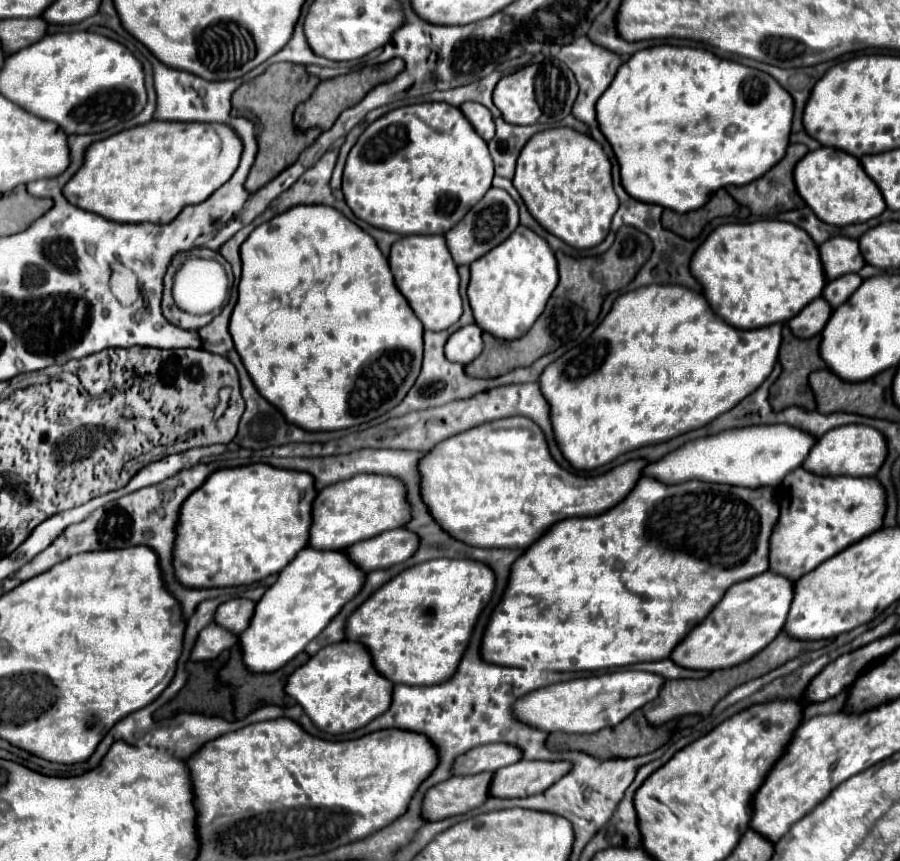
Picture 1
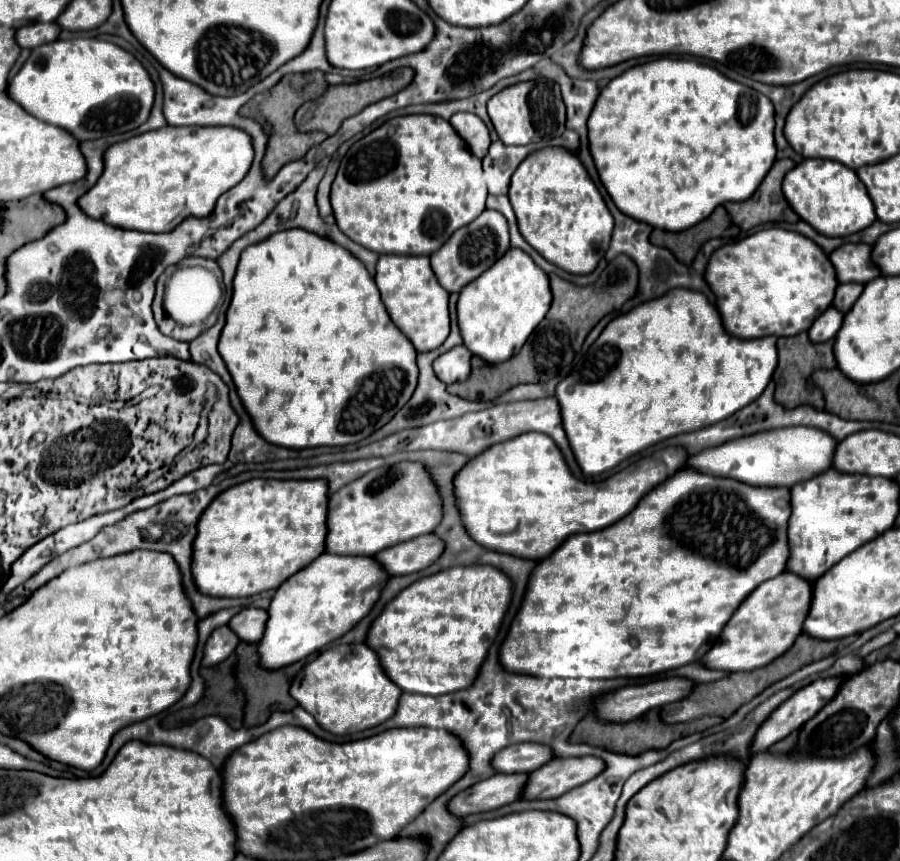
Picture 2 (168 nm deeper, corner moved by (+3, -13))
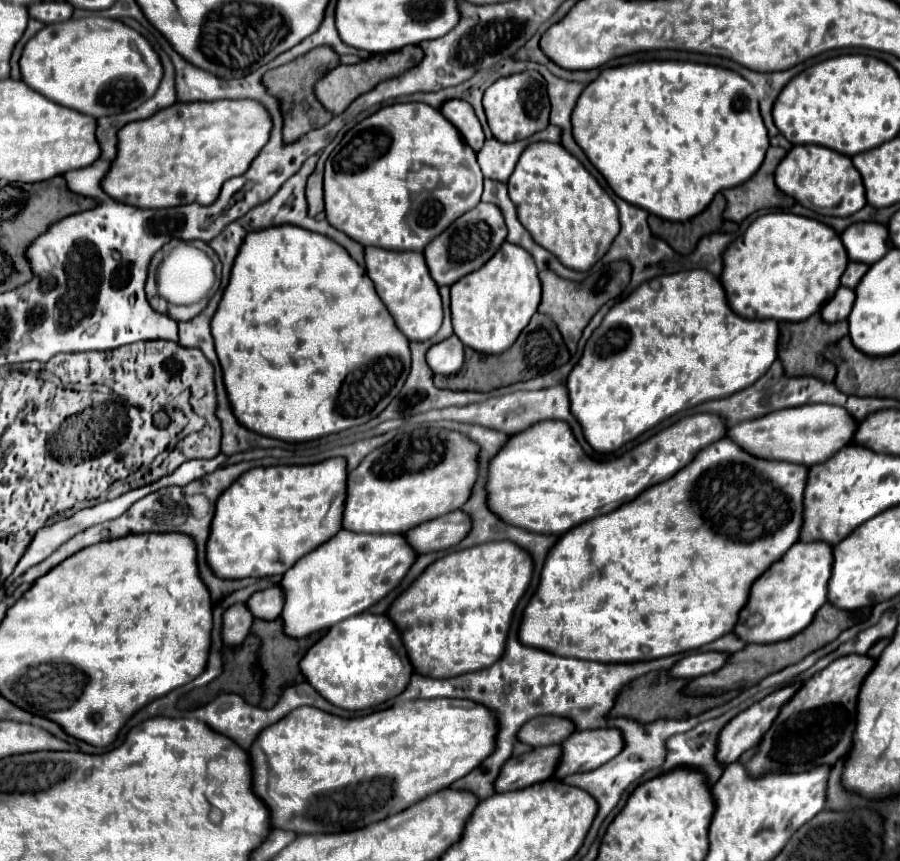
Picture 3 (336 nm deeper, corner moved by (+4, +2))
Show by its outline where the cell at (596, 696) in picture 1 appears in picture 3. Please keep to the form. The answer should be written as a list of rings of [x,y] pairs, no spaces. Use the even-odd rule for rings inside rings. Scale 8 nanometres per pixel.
[[[706,651],[706,653],[694,653],[684,657],[680,663],[672,667],[674,677],[700,677],[718,671],[722,665],[726,665],[730,653],[726,651]]]

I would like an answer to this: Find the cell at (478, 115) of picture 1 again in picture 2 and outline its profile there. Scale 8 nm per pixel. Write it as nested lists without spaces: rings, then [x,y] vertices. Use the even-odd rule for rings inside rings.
[[[457,112],[451,116],[451,126],[457,130],[457,134],[467,142],[469,150],[477,156],[477,158],[483,158],[489,150],[489,130],[487,126],[475,116],[475,114],[469,114],[469,112]]]

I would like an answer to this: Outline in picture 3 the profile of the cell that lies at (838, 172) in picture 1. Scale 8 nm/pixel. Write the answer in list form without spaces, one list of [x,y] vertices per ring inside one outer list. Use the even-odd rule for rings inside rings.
[[[794,145],[780,161],[774,173],[776,185],[782,193],[794,197],[804,207],[832,217],[848,217],[866,205],[864,183],[854,169],[850,157],[820,145]]]

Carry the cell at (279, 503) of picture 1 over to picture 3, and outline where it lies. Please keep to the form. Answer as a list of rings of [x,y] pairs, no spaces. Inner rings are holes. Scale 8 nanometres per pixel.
[[[344,457],[326,459],[314,465],[278,465],[246,471],[218,497],[216,503],[216,515],[206,549],[206,557],[214,573],[222,579],[284,575],[298,559],[332,539],[342,529],[346,479],[348,471]]]

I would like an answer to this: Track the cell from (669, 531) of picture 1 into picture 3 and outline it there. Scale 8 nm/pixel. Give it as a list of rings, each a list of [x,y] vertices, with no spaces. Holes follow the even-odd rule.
[[[724,437],[708,445],[694,457],[694,461],[686,469],[678,471],[668,481],[662,481],[660,485],[646,489],[634,501],[622,505],[610,515],[584,521],[582,525],[570,529],[560,537],[560,541],[548,553],[546,565],[542,569],[540,587],[524,611],[520,625],[520,641],[528,647],[538,647],[562,657],[590,659],[600,663],[622,663],[622,661],[648,661],[648,659],[668,657],[674,653],[692,651],[720,639],[726,633],[732,633],[738,621],[738,613],[746,605],[754,581],[800,539],[806,479],[808,479],[808,469],[804,465],[790,465],[786,461],[762,461],[760,457],[750,457],[750,453],[738,449],[738,445],[730,441],[730,437]]]

